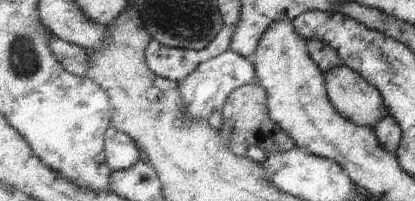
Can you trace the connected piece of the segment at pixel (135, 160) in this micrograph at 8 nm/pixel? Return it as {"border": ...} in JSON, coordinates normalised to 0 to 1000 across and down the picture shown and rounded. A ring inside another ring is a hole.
{"border":[[[277,632],[260,657],[255,731],[260,811],[277,856],[308,851],[354,786],[340,731],[311,672]]]}

